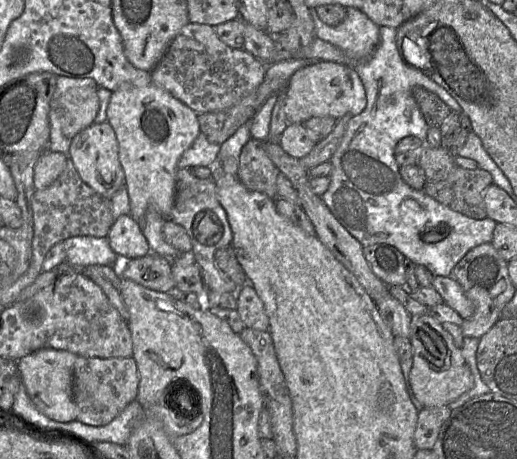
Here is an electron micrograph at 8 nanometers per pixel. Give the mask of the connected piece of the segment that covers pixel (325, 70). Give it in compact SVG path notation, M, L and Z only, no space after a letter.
M319 61L298 69L290 78L285 115L289 124L303 124L312 117L339 119L350 114L354 94L347 67L337 62Z

